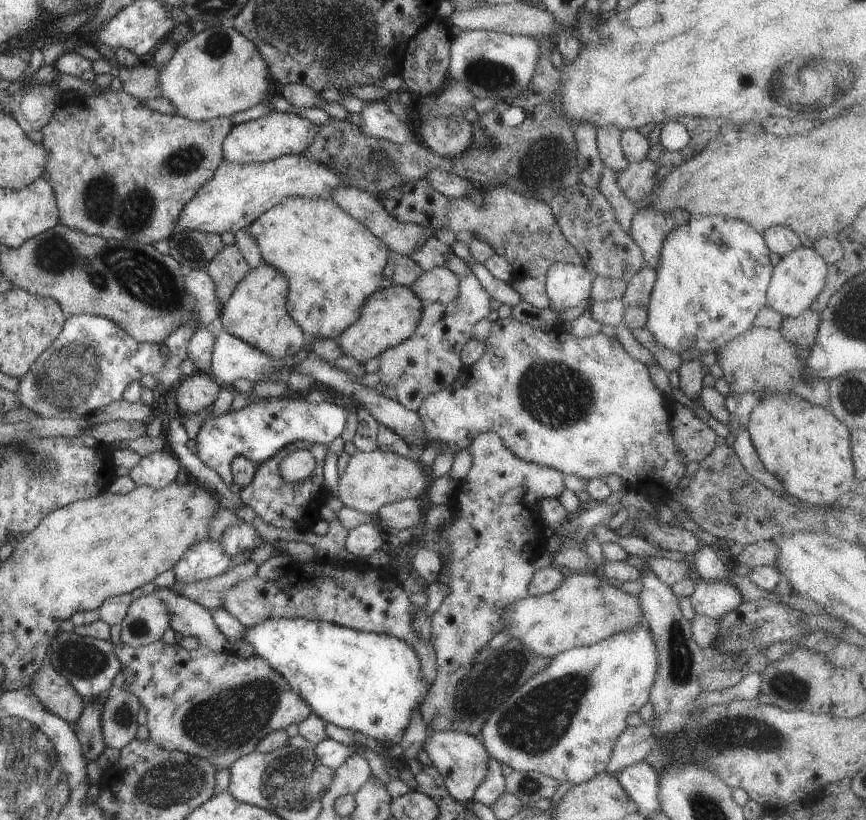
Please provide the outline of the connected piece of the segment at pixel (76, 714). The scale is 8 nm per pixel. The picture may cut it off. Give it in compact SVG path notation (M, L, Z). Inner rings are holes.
M49 662L35 674L29 687L52 714L57 714L72 726L82 716L86 700Z

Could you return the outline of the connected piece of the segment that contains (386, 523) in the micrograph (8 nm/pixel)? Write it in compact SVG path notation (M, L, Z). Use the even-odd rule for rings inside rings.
M418 499L390 502L390 504L382 506L377 514L380 526L390 532L414 528L420 522L420 517L422 516Z

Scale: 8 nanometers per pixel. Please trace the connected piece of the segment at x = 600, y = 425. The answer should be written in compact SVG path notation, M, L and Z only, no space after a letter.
M499 318L492 323L492 332L490 336L484 341L484 352L481 357L469 367L462 367L460 376L436 394L430 394L428 398L424 398L421 402L420 408L417 410L420 420L424 424L424 436L426 436L426 444L424 449L428 448L430 444L438 442L440 444L440 454L444 450L450 450L452 454L456 454L462 448L469 448L473 438L483 432L495 432L504 446L514 454L514 456L525 460L526 462L536 463L538 465L556 468L563 473L575 474L590 480L596 477L606 477L609 474L616 474L620 478L626 480L628 486L633 488L637 493L643 493L648 497L666 497L670 496L676 488L684 475L688 474L692 467L684 464L684 458L680 456L680 450L676 448L676 438L672 434L670 426L671 401L664 396L663 392L658 390L658 387L652 382L648 367L644 363L632 358L622 348L622 344L618 342L617 338L598 333L589 337L576 337L571 333L559 328L554 328L550 331L544 332L540 328L532 327L532 325L522 323L516 319Z

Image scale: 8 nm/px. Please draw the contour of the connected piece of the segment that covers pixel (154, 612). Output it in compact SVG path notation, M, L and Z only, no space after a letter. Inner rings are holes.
M153 594L134 599L121 622L121 642L132 648L145 647L164 636L171 628L170 612Z

